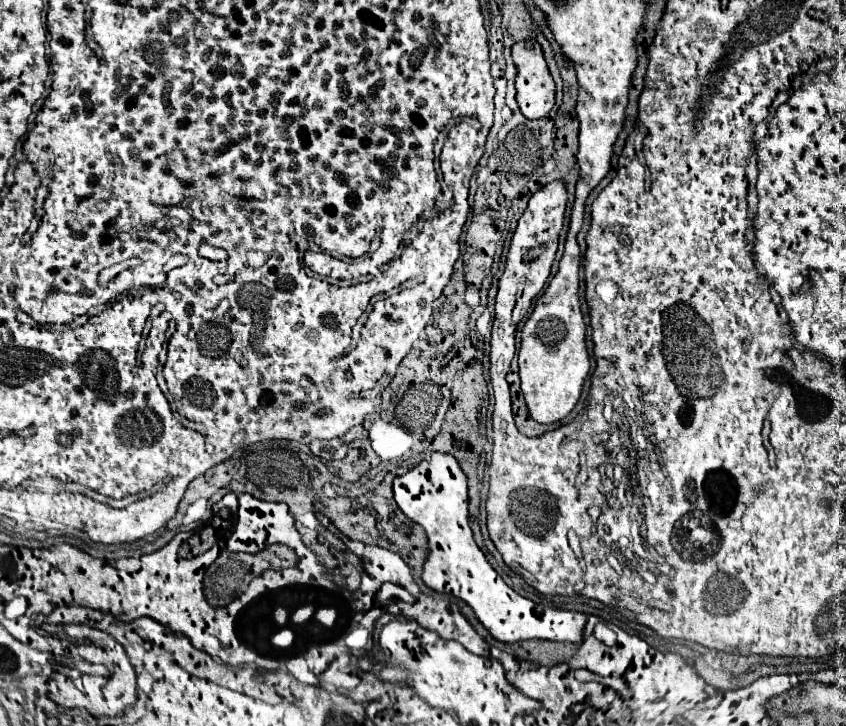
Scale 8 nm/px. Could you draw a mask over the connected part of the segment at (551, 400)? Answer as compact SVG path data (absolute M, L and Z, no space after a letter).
M562 257L558 263L558 273L552 277L548 289L536 301L536 307L530 319L522 327L522 341L518 351L520 391L524 395L528 415L538 423L556 423L564 419L578 403L584 377L590 371L590 357L586 349L586 325L582 319L580 301L578 301L578 273L580 273L580 261L564 261Z

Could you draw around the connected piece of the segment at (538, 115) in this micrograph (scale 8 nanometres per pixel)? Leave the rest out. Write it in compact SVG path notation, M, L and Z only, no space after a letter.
M538 41L512 45L516 73L516 101L526 119L542 119L554 107L554 81Z

